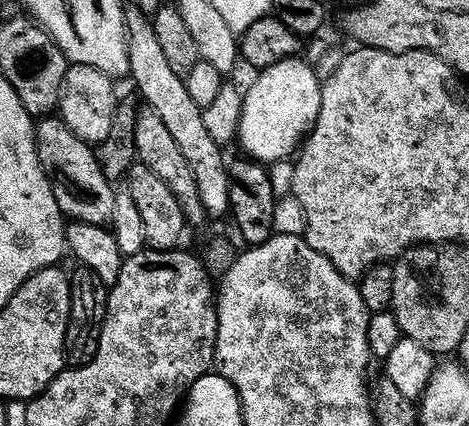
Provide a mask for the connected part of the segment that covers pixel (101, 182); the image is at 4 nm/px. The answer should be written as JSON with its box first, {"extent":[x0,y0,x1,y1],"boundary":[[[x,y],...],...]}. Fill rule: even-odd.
{"extent":[33,118,115,225],"boundary":[[[58,118],[40,119],[33,129],[35,151],[39,153],[44,172],[52,177],[60,176],[64,186],[71,191],[61,196],[64,213],[72,221],[81,224],[110,225],[110,220],[115,216],[115,192],[111,189],[112,181],[103,173],[96,149],[69,131],[67,125]]]}

